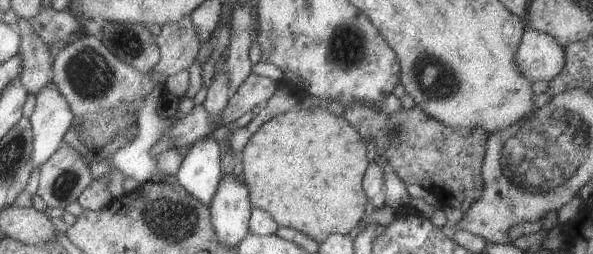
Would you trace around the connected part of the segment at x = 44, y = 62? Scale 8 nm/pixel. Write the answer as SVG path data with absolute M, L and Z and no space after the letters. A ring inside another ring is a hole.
M20 17L16 27L20 34L20 51L22 57L22 85L28 94L37 93L50 84L50 69L52 69L53 55L49 46L34 33L31 21Z

